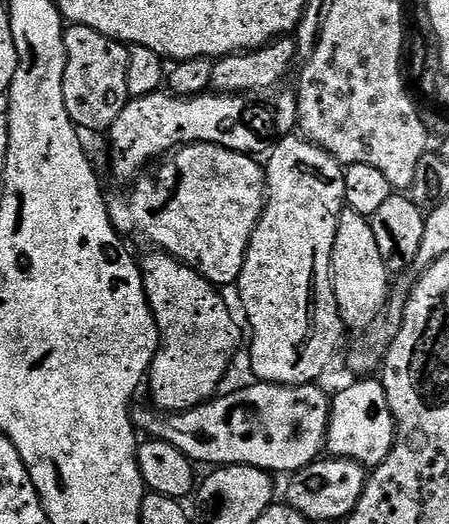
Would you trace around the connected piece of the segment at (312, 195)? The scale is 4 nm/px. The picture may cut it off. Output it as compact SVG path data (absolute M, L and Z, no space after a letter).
M286 137L276 144L268 152L269 163L264 164L265 169L265 208L261 210L261 220L253 230L253 236L249 239L249 248L245 254L243 273L235 284L236 290L241 290L241 303L245 306L245 315L249 318L249 327L253 330L253 344L249 347L249 367L253 370L252 378L262 383L282 383L285 387L300 387L303 383L313 383L325 371L325 366L333 359L337 346L341 343L341 311L335 301L333 292L333 274L331 273L331 253L335 245L335 233L337 232L337 218L345 207L345 194L343 193L343 181L345 180L345 168L331 153L327 153L322 147L317 147L304 137Z

